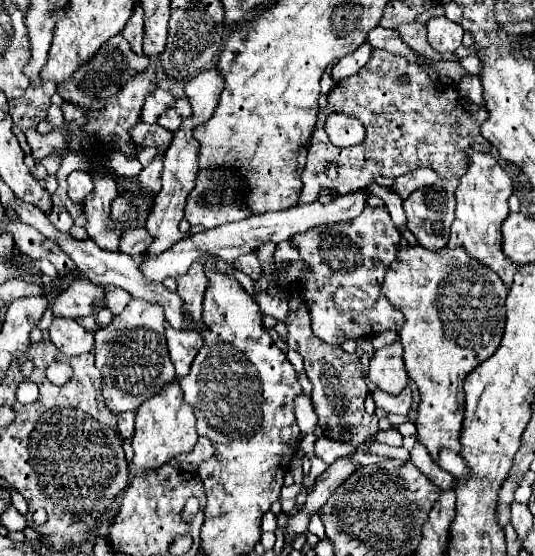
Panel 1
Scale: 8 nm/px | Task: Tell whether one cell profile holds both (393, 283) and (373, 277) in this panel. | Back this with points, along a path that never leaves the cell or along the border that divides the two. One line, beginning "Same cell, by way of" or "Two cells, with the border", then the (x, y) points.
Two cells, with the border (405, 321), (403, 313), (395, 309), (381, 291), (381, 285), (387, 274), (387, 269), (395, 261), (400, 246)

